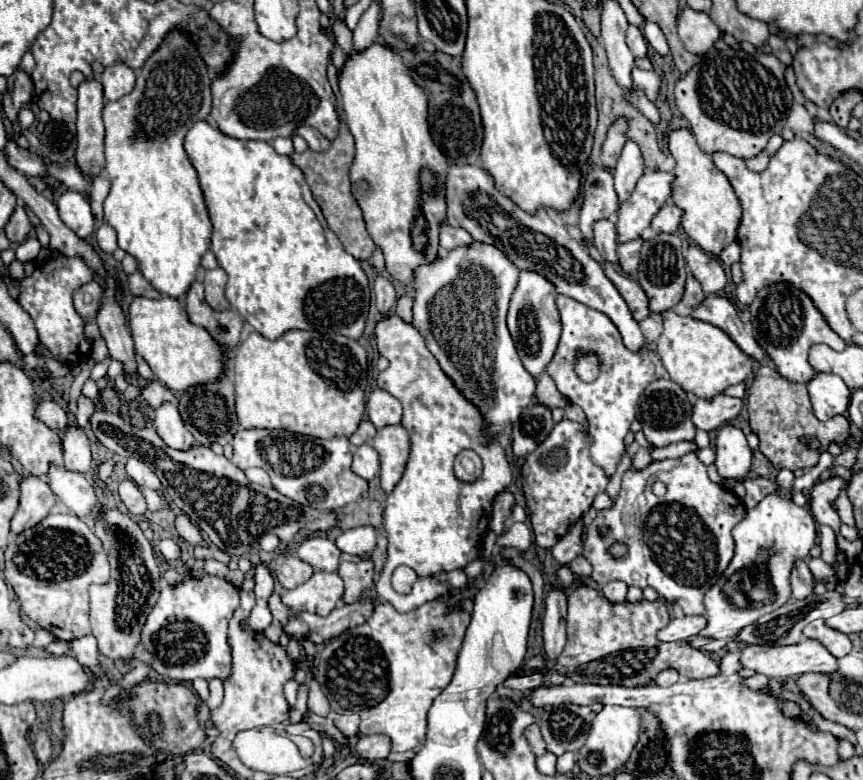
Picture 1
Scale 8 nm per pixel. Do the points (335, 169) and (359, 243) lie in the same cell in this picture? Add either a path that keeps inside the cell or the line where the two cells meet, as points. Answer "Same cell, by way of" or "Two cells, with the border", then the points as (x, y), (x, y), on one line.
Same cell, by way of (340, 207)

